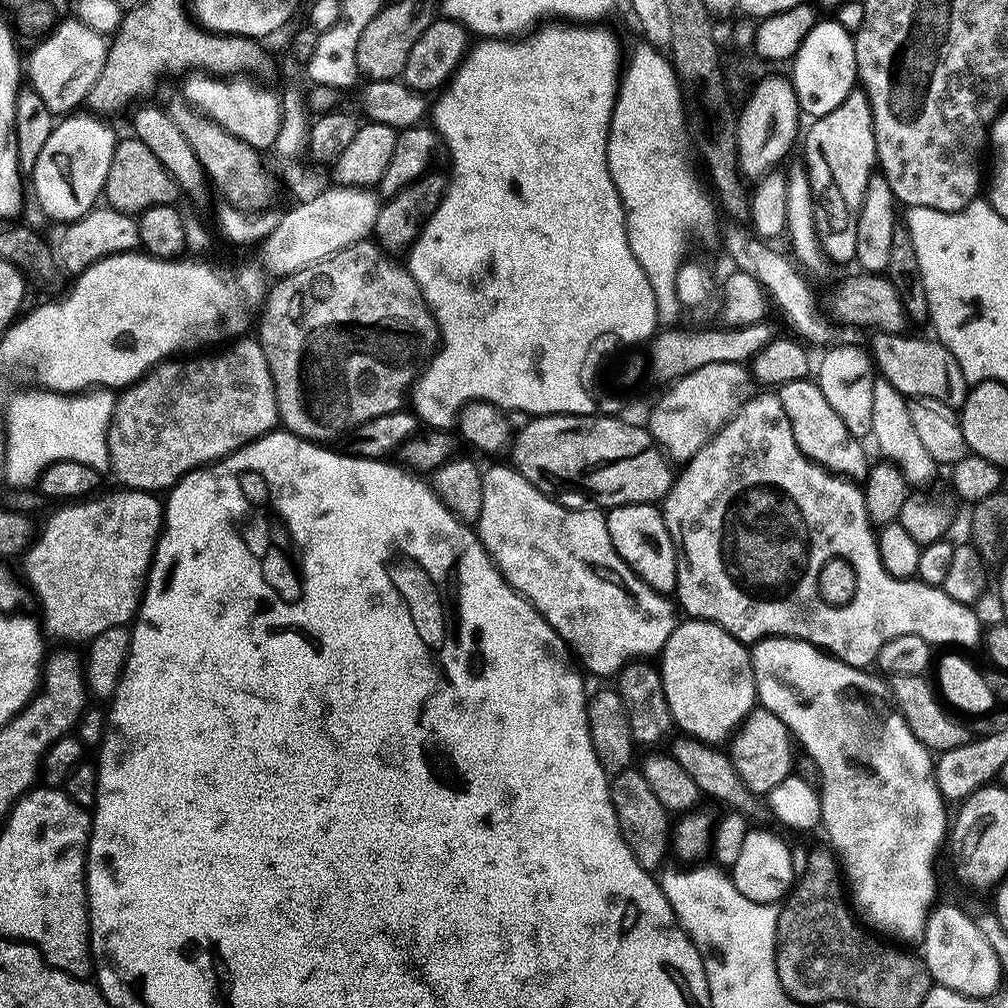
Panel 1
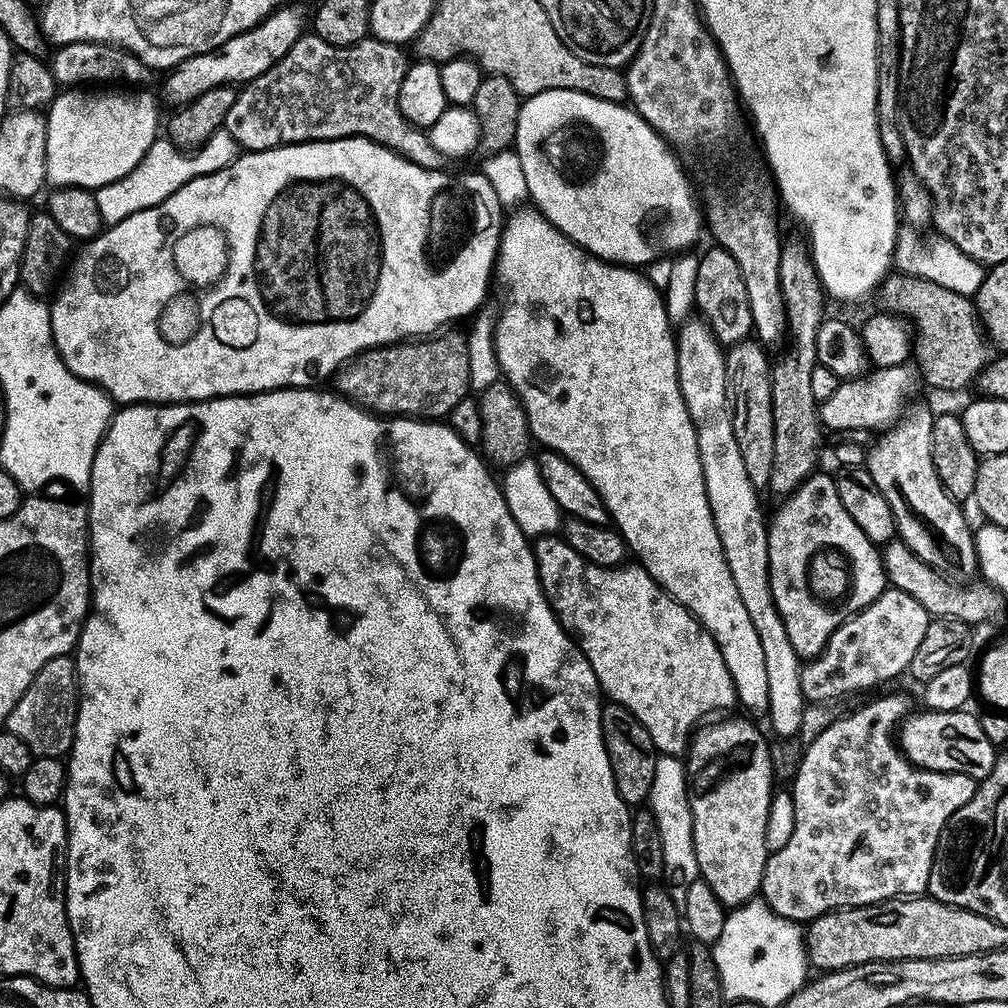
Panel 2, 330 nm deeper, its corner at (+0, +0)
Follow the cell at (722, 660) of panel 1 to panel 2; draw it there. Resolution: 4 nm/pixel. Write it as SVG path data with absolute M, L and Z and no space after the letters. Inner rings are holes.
M724 718L721 724L709 723L707 726L701 727L695 733L694 739L690 745L690 755L686 760L688 770L688 779L690 781L690 795L692 797L692 817L694 818L694 859L700 867L699 875L710 886L710 890L714 890L714 894L718 898L718 902L724 904L725 909L735 910L743 908L744 905L757 899L761 895L764 887L764 875L766 874L766 866L768 865L769 850L766 846L766 822L770 818L770 806L772 805L772 797L777 791L776 774L778 768L773 761L773 749L768 748L768 740L751 724L748 720L728 720L732 718Z

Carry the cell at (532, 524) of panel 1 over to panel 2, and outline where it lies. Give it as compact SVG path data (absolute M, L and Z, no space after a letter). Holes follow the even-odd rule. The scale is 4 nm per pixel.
M556 536L539 537L539 539L535 541L534 551L536 554L538 574L540 575L540 585L542 586L544 596L548 600L549 606L552 607L552 613L556 615L556 620L563 626L565 632L571 636L573 642L579 646L582 650L582 654L590 662L590 666L594 670L594 674L600 683L601 693L603 693L611 703L621 704L626 710L630 710L630 714L634 714L634 718L638 718L638 722L642 722L642 726L646 726L647 732L650 733L650 738L654 738L654 746L656 747L657 753L666 756L675 756L677 758L683 757L685 753L689 751L694 739L694 733L709 719L707 716L710 715L711 712L724 712L720 714L728 714L731 713L728 711L730 711L732 707L734 709L737 707L738 701L736 698L734 678L722 658L722 650L716 644L716 639L714 639L711 632L707 632L706 629L700 625L700 621L684 609L643 566L635 566L636 568L628 568L629 566L599 568L590 562L586 562L586 558L582 558L582 554L575 552L564 539L557 538Z

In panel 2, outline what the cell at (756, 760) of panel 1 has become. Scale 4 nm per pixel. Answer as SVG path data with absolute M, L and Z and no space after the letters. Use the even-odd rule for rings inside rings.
M924 710L921 713L921 716L910 715L898 732L898 744L902 749L902 755L905 760L912 763L913 768L923 768L925 772L962 774L977 782L990 778L990 774L996 768L998 748L990 742L990 738L986 738L979 715L971 716L971 711L968 710L963 712Z

